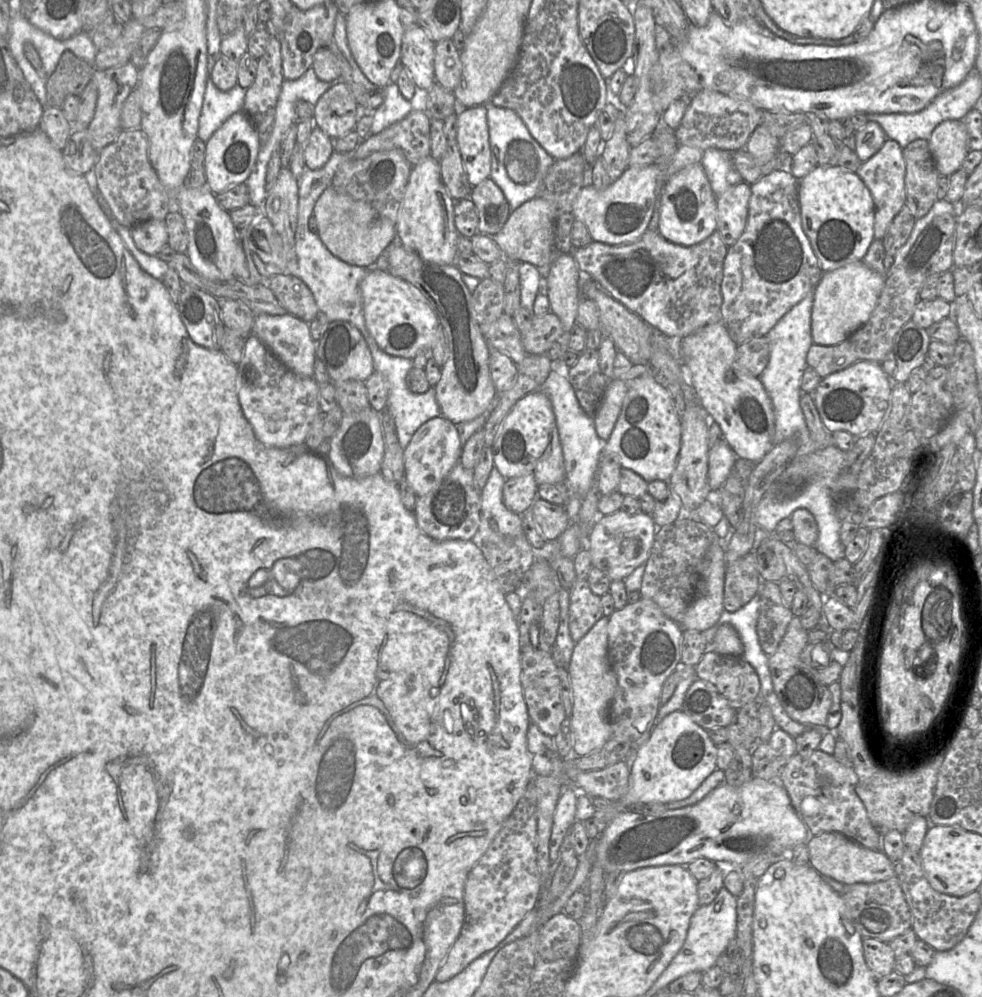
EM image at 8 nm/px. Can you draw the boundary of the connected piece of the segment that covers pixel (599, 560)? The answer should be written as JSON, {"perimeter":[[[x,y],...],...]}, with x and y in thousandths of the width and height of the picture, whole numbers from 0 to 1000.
{"perimeter":[[[629,512],[620,517],[609,516],[596,550],[602,557],[603,568],[615,573],[624,582],[635,582],[662,558],[668,536],[668,526],[663,517],[654,513],[640,516]]]}

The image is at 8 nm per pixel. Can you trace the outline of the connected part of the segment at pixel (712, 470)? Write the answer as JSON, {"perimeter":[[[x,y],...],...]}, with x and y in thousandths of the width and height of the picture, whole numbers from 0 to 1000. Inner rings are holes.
{"perimeter":[[[738,440],[722,449],[721,483],[726,495],[731,492],[746,472],[752,458]]]}

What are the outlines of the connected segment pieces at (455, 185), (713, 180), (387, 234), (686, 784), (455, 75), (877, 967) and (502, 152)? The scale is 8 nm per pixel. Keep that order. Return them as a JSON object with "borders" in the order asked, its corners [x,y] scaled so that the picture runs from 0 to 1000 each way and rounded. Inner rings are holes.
{"borders":[[[[455,140],[448,172],[449,181],[459,199],[468,201],[478,198],[482,187],[477,182],[465,140]]],[[[729,148],[717,151],[714,164],[728,198],[736,195],[741,189],[758,183],[747,166],[746,152]]],[[[333,188],[319,209],[323,223],[323,235],[332,249],[344,260],[362,267],[377,267],[388,253],[402,240],[402,225],[385,213],[373,202],[364,201],[353,195]]],[[[695,712],[686,713],[669,725],[660,741],[648,751],[642,763],[641,790],[629,805],[634,809],[644,809],[662,804],[680,805],[698,801],[730,771],[729,761],[730,747],[723,741],[721,733],[709,726]]],[[[452,39],[443,43],[442,75],[444,83],[462,91],[469,80],[470,63],[468,51],[460,39]]],[[[880,941],[878,949],[882,967],[893,984],[911,973],[912,959],[904,946]]],[[[501,101],[494,107],[500,149],[499,179],[511,191],[522,212],[548,196],[552,182],[565,159],[542,137],[535,123],[523,110],[504,106]]]]}

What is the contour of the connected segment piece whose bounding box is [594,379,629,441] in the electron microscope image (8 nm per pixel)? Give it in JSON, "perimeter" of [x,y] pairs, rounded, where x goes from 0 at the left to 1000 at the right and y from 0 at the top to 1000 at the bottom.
{"perimeter":[[[622,380],[616,389],[611,406],[605,416],[605,427],[611,440],[618,442],[630,418],[641,388],[630,380]]]}

